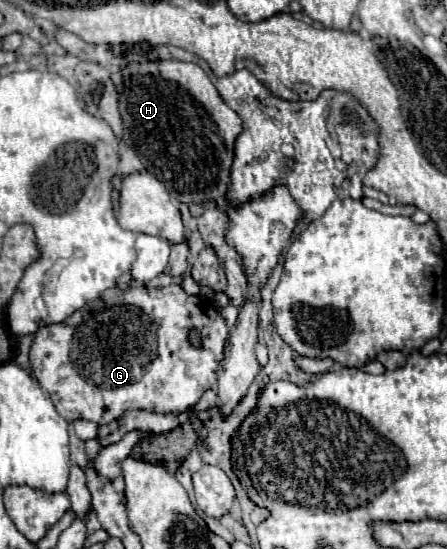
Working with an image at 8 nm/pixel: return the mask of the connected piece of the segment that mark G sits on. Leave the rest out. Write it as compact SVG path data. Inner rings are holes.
M131 286L127 290L109 288L97 300L85 304L85 308L77 310L67 322L47 324L35 332L29 360L33 376L39 384L51 394L53 404L61 418L67 422L73 420L91 420L97 426L105 426L113 420L119 420L127 410L147 410L155 414L183 414L191 406L199 402L205 390L213 388L217 382L217 366L221 356L217 356L211 348L195 348L189 344L189 332L195 328L193 318L201 318L201 304L209 304L203 296L189 296L181 290L181 286L167 288L145 288ZM151 326L157 326L157 358L153 360L153 350L149 338L153 338ZM127 338L133 342L133 350L137 354L127 354Z

